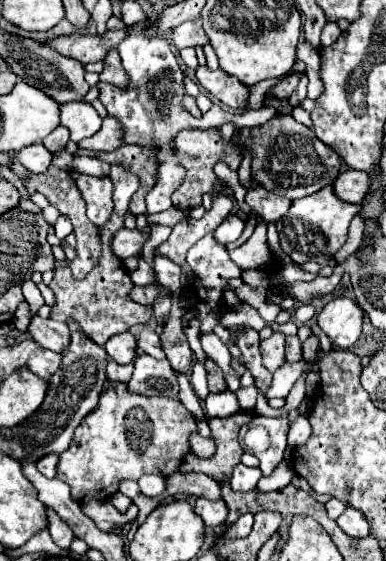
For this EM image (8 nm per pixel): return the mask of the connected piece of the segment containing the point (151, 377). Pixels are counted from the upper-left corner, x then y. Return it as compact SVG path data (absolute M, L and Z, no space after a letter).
M141 354L133 360L133 364L135 372L127 382L127 390L143 396L155 396L155 394L167 398L177 396L179 384L173 374L173 368L169 366L169 360L155 360L147 354Z

